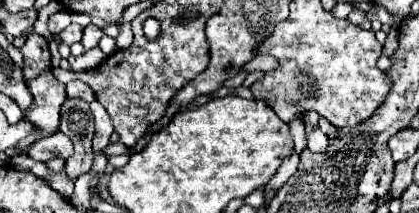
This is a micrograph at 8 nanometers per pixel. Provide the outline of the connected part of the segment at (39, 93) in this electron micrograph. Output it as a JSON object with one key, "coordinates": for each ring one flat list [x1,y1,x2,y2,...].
{"coordinates":[[45,69,39,77,27,79,27,87,33,95,33,105,25,113,25,121,33,121,39,129,39,137,27,137,17,149,23,153,31,143,51,135,59,127,59,107,65,101,65,85,57,81,53,69]]}

